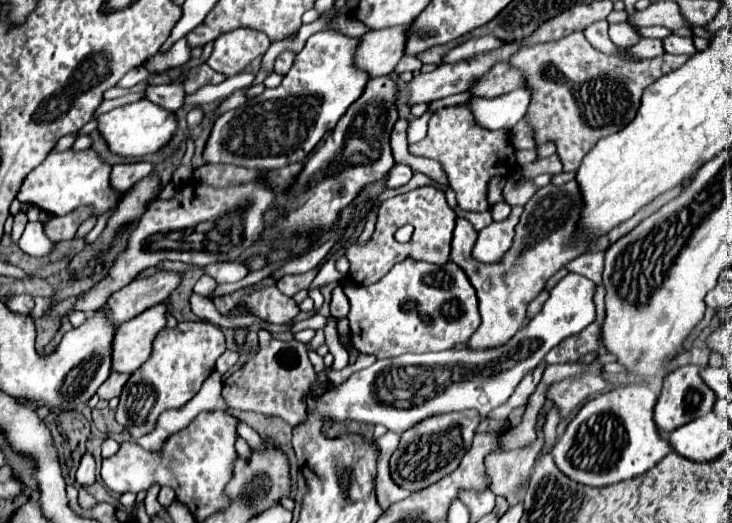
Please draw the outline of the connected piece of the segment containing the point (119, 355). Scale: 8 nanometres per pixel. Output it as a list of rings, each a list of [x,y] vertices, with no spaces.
[[[155,304],[117,328],[113,338],[113,370],[135,372],[153,352],[153,340],[167,324],[167,304]]]

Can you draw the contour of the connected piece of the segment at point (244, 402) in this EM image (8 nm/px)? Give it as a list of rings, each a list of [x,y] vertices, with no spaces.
[[[261,330],[257,354],[223,382],[223,398],[229,408],[275,414],[291,426],[297,426],[307,416],[307,394],[313,380],[315,370],[309,362],[307,348],[303,342],[281,342],[275,340],[269,332]]]

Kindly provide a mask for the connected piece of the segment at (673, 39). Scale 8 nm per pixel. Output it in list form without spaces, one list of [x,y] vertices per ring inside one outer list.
[[[675,34],[663,38],[663,48],[669,50],[671,54],[689,54],[689,56],[693,56],[697,52],[691,38],[683,38],[683,36],[675,36]]]

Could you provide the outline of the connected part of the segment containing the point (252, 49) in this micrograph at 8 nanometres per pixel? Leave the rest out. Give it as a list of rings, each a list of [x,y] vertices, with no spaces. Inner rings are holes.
[[[233,30],[221,35],[213,46],[209,56],[209,66],[215,72],[235,76],[241,72],[253,58],[263,56],[269,48],[269,38],[257,30]]]

